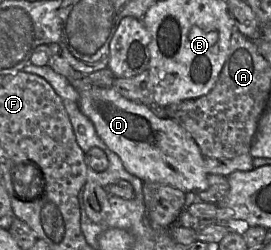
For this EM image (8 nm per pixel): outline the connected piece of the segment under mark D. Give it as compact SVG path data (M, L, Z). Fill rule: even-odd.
M61 55L51 56L48 65L63 75L79 92L79 108L93 123L101 140L116 153L125 169L143 182L163 183L187 192L209 188L205 157L191 135L175 120L156 116L148 106L129 100L112 88L86 82Z

